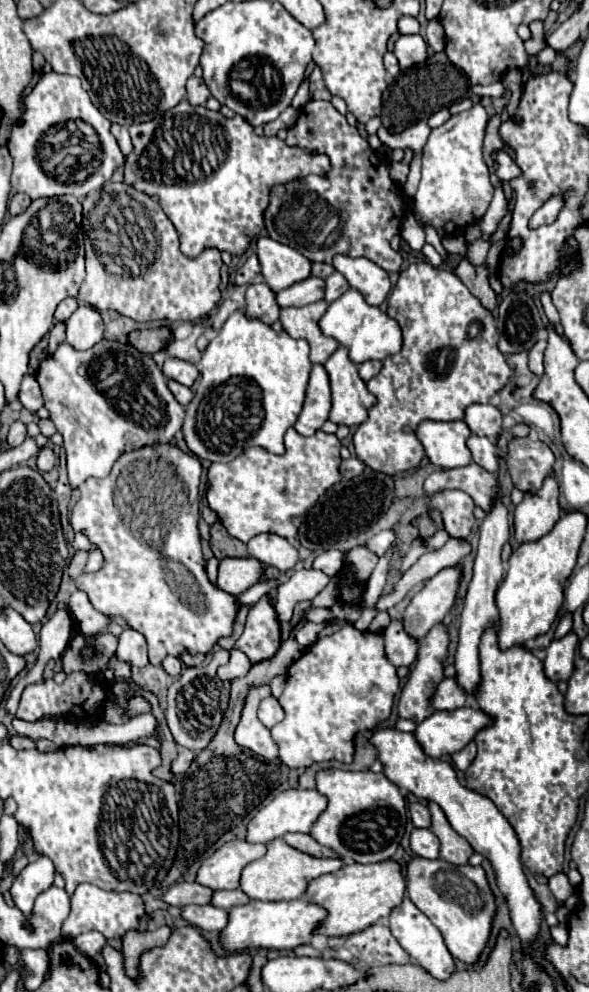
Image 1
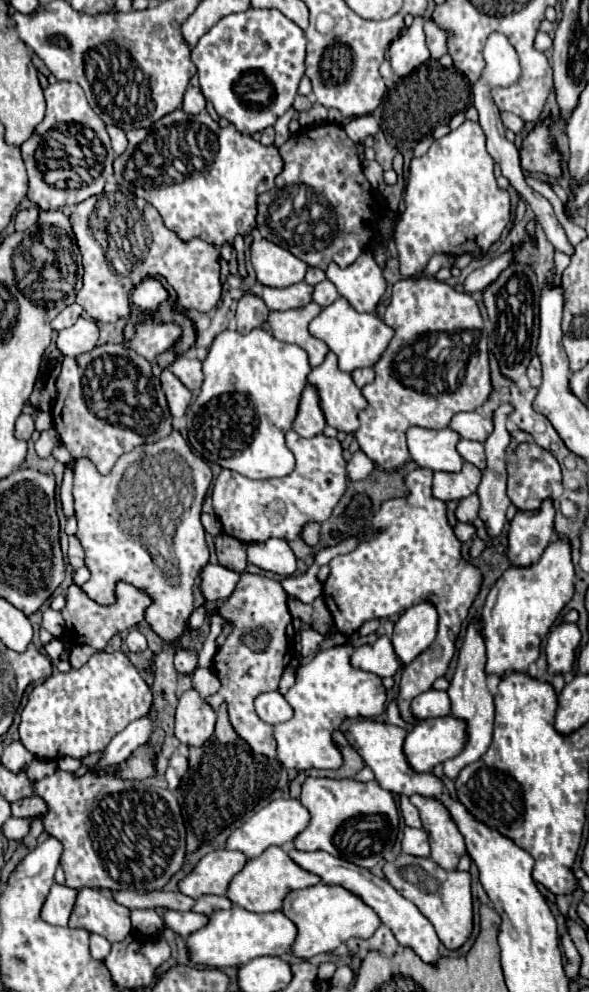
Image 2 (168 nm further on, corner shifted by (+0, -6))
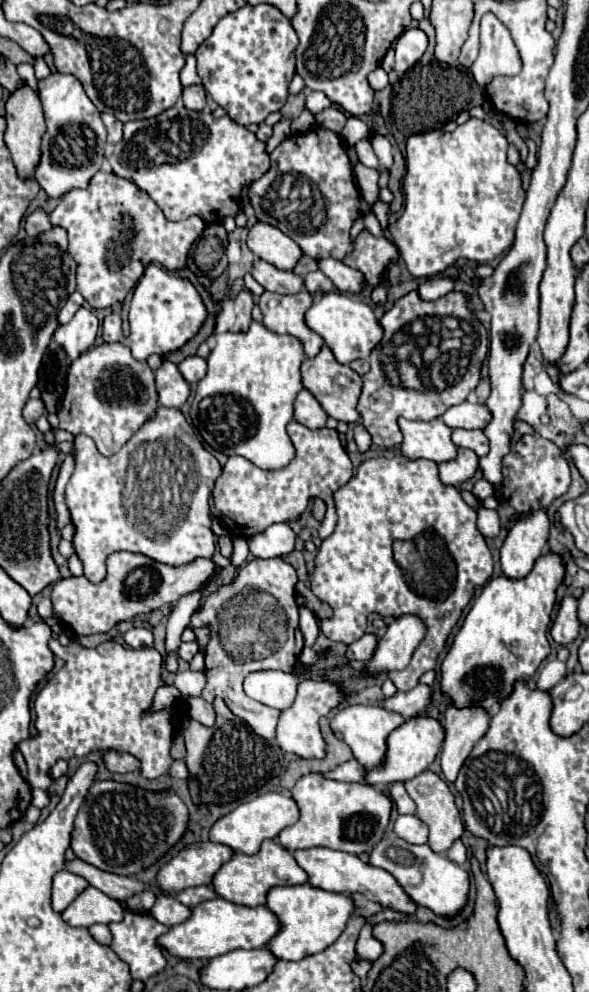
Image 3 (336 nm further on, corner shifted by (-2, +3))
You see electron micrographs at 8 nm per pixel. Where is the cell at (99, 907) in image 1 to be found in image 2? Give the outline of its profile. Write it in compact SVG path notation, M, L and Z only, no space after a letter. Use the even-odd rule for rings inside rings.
M80 889L70 917L70 927L80 927L106 937L110 943L120 943L130 935L130 909L116 903L110 895L98 889Z

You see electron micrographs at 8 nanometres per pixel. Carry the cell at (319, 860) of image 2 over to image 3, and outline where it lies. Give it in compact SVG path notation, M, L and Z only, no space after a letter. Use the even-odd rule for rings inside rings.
M318 846L318 848L308 848L308 850L296 850L294 860L308 874L308 884L314 888L328 890L328 892L370 892L378 898L380 906L384 906L384 908L394 908L404 914L416 912L416 904L408 898L408 894L392 878L392 874L388 874L382 868L368 866L354 854L344 854L338 850L328 850L328 848Z

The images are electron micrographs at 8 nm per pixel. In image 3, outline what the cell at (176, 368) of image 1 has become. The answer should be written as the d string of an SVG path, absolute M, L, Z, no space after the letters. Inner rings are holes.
M192 356L192 358L186 358L178 368L180 368L184 380L192 384L192 382L198 382L198 380L204 378L204 374L206 374L206 360L200 358L200 356Z

